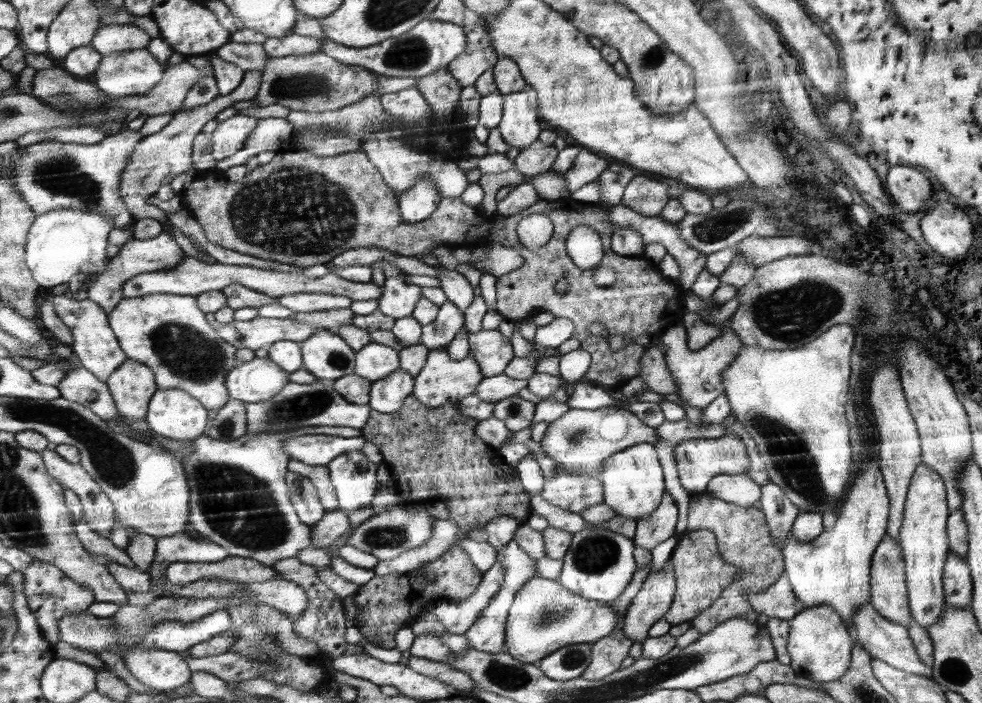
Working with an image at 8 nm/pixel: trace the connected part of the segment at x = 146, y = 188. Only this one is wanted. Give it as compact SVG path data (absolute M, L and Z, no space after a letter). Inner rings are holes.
M246 70L242 82L230 94L220 95L208 104L194 108L185 109L174 114L173 121L169 123L160 133L152 134L137 146L130 157L130 164L122 169L120 191L129 212L136 219L154 218L162 223L163 231L172 234L172 224L168 221L166 213L158 206L150 204L147 200L151 194L155 194L162 185L169 185L174 176L186 170L195 170L193 162L193 142L202 132L202 128L210 120L216 119L218 113L231 108L238 101L250 101L258 95L263 79L262 70Z

